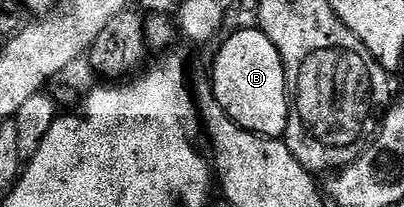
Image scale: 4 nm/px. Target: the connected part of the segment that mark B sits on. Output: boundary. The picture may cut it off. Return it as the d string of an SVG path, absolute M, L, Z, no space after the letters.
M259 27L240 29L225 39L212 61L210 84L222 111L226 111L234 123L260 137L283 138L288 130L290 108L288 80L278 47L270 43Z

